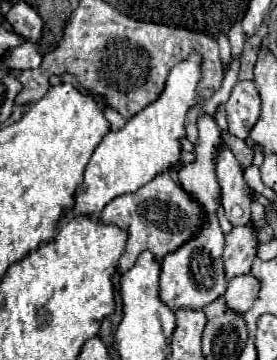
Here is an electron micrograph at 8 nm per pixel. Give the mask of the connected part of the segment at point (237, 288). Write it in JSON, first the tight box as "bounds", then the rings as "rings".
{"bounds":[223,274,259,314],"rings":[[[245,274],[229,280],[223,298],[233,312],[245,314],[253,306],[257,294],[259,294],[259,282],[251,274]]]}

